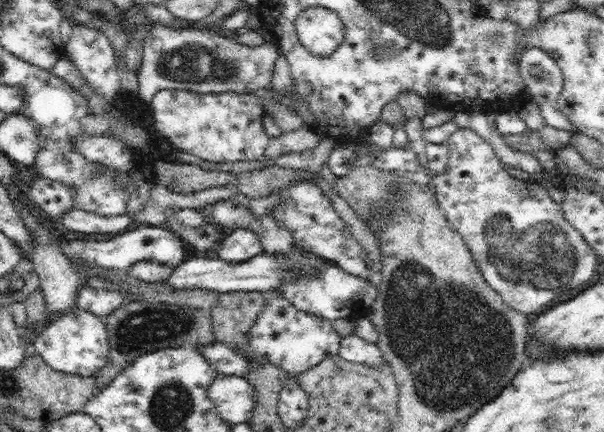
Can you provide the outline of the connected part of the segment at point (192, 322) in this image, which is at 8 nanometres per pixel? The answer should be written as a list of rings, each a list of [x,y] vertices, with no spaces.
[[[131,301],[115,309],[107,318],[106,331],[110,351],[108,362],[96,373],[96,389],[107,387],[119,373],[126,367],[133,365],[133,362],[141,355],[153,353],[159,349],[171,349],[179,347],[203,348],[208,344],[216,342],[213,328],[211,328],[211,317],[201,309],[191,307],[165,307],[165,303],[147,303],[147,301]]]

